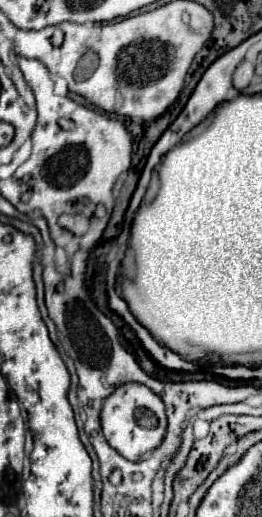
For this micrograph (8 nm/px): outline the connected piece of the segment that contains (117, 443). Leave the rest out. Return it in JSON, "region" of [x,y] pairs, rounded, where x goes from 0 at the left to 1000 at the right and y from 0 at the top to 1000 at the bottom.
{"region":[[[485,739],[485,743],[439,747],[439,754],[393,774],[378,809],[385,809],[393,843],[408,847],[408,855],[447,874],[462,874],[485,890],[523,890],[531,878],[607,863],[637,828],[622,774],[576,750],[531,739]]]}

